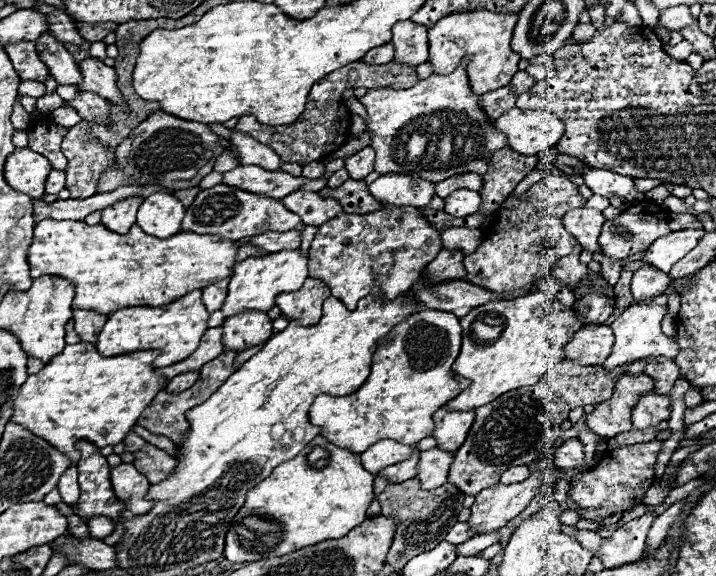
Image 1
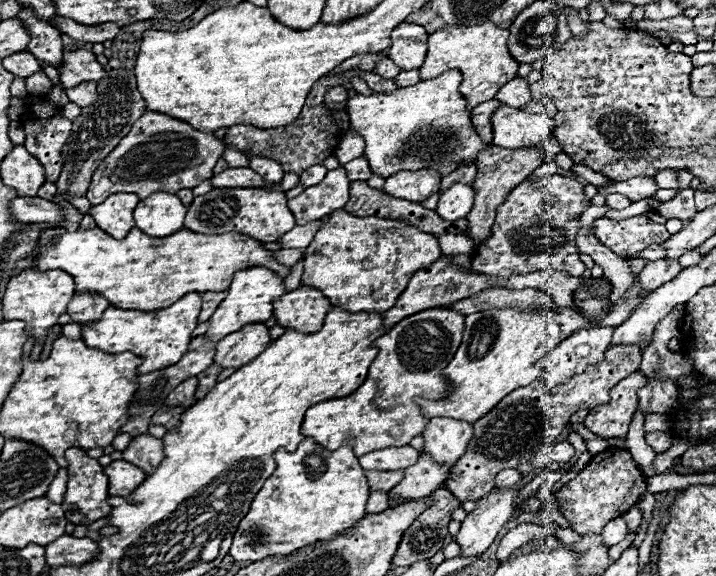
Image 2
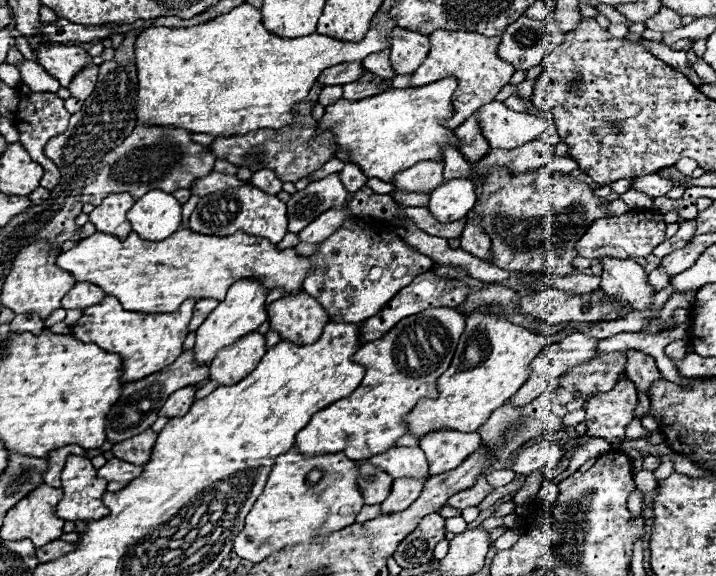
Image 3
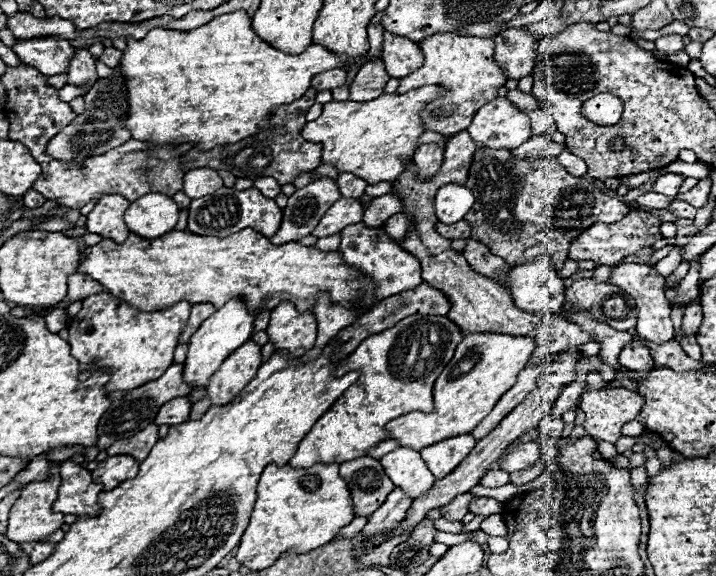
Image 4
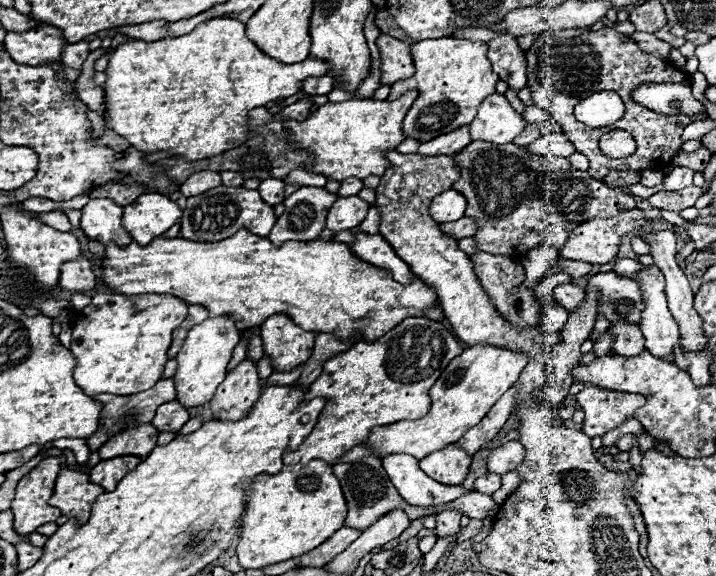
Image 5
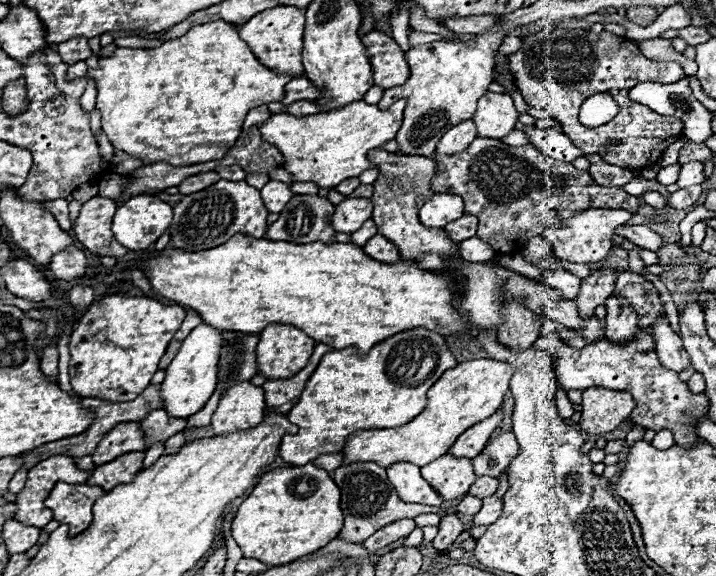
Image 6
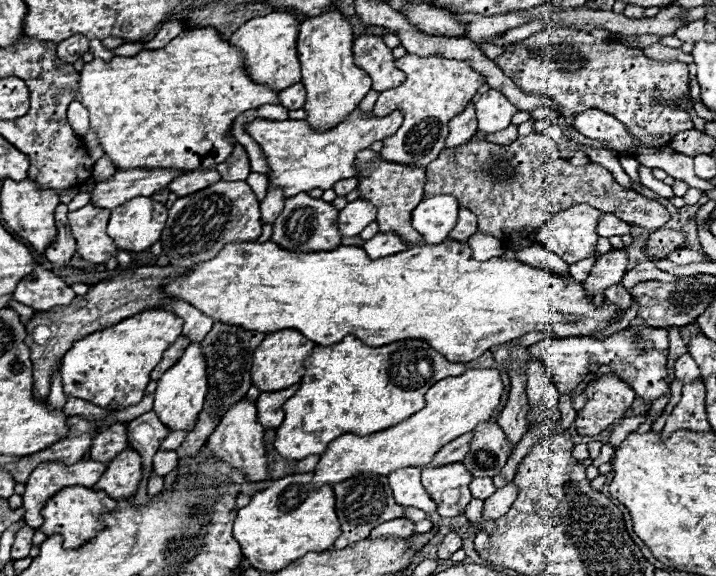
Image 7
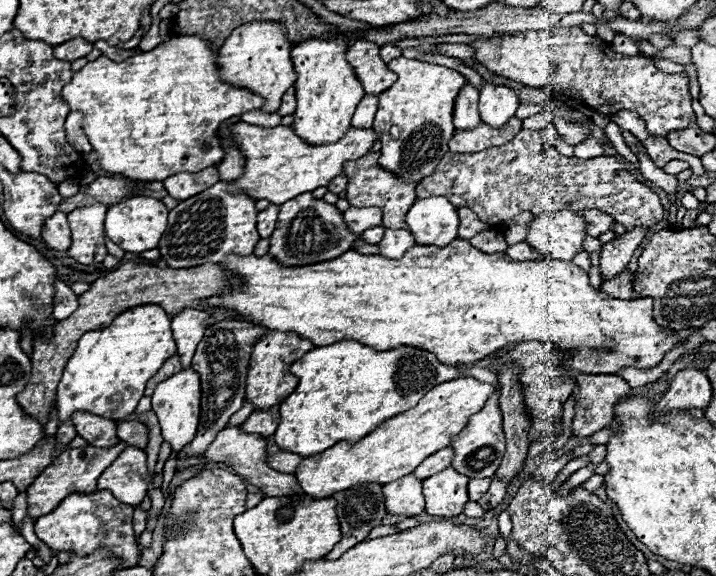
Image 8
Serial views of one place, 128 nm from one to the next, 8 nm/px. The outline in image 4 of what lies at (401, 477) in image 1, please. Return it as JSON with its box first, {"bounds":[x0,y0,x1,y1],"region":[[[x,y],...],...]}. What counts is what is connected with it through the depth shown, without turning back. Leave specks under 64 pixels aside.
{"bounds":[340,456,396,516],"region":[[[368,456],[342,462],[340,476],[348,484],[354,504],[354,516],[372,516],[372,512],[376,512],[376,508],[384,504],[388,492],[396,488],[384,474],[384,468],[380,468],[380,460]]]}

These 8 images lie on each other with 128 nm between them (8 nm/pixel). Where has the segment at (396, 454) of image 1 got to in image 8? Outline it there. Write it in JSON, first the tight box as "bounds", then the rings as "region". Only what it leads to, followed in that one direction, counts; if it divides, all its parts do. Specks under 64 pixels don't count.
{"bounds":[382,474,424,516],"region":[[[414,474],[402,476],[390,484],[382,486],[386,508],[390,514],[418,516],[424,512],[424,496],[422,496],[422,480]]]}

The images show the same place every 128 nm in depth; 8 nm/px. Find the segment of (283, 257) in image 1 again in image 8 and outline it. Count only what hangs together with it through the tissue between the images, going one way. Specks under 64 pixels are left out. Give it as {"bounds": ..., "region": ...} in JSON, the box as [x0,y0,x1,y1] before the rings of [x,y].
{"bounds":[152,368,200,450],"region":[[[188,368],[172,378],[160,382],[152,394],[152,410],[158,416],[162,436],[172,446],[172,450],[182,450],[192,436],[196,436],[198,430],[198,418],[200,418],[200,376]]]}

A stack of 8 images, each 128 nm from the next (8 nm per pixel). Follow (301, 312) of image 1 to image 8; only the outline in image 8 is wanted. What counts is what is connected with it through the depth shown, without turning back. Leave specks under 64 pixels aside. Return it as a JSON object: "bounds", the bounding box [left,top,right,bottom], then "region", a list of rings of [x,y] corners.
{"bounds":[244,330,316,410],"region":[[[268,330],[258,344],[252,348],[252,358],[250,358],[250,370],[246,376],[246,396],[244,400],[254,404],[256,410],[272,408],[288,398],[290,392],[294,392],[298,378],[290,374],[290,366],[294,360],[300,360],[306,352],[314,350],[316,346],[310,340],[300,338],[294,332],[278,332],[278,330]]]}

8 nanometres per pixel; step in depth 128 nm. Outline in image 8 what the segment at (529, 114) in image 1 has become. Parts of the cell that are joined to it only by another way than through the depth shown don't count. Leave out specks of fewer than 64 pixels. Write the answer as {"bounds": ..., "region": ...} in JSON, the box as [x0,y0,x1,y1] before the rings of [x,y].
{"bounds":[480,84,518,128],"region":[[[484,84],[480,90],[480,118],[492,128],[502,128],[516,114],[518,104],[518,94],[506,86]]]}

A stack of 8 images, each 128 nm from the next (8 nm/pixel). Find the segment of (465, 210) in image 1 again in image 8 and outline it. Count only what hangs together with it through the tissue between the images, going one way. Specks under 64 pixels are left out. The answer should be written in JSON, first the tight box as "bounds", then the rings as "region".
{"bounds":[406,196,458,248],"region":[[[444,196],[416,200],[406,214],[406,224],[420,246],[442,248],[458,238],[458,214]]]}

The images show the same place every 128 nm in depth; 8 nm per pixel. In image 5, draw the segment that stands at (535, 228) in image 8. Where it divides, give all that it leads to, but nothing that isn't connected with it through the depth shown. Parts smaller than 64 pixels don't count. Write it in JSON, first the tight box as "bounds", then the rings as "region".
{"bounds":[558,208,646,264],"region":[[[638,208],[622,212],[620,216],[612,216],[612,218],[596,216],[596,218],[588,220],[588,222],[584,222],[584,224],[576,226],[568,234],[568,240],[558,250],[558,256],[566,258],[566,260],[582,260],[582,262],[590,262],[590,264],[608,264],[608,262],[612,262],[616,258],[622,236],[630,236],[636,230],[642,230],[644,226],[646,226],[646,218],[644,218],[642,210],[638,210]]]}

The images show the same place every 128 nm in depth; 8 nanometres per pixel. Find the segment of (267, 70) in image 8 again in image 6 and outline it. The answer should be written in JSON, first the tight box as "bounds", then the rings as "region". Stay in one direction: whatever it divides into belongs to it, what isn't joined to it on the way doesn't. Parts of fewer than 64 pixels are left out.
{"bounds":[240,6,306,78],"region":[[[276,6],[252,16],[242,28],[240,38],[256,52],[256,58],[272,72],[288,72],[288,76],[296,78],[302,68],[302,32],[304,32],[304,14],[306,10],[294,6]]]}

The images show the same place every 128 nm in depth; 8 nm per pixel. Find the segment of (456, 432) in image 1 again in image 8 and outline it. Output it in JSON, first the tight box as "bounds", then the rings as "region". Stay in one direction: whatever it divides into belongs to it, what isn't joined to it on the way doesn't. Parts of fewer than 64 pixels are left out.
{"bounds":[422,468,468,518],"region":[[[446,468],[426,478],[422,484],[428,514],[452,518],[464,512],[464,504],[468,502],[468,478],[454,468]]]}

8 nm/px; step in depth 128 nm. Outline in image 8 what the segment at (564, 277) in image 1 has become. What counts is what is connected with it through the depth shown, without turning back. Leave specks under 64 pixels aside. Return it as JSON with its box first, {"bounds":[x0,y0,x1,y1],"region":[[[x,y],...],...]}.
{"bounds":[416,130,664,230],"region":[[[520,130],[508,144],[494,146],[474,154],[452,154],[448,152],[440,164],[436,166],[434,174],[424,178],[416,186],[418,198],[428,196],[446,196],[456,208],[472,208],[480,220],[488,224],[502,224],[516,218],[520,212],[530,210],[534,216],[552,210],[588,210],[596,208],[610,214],[618,224],[624,224],[626,230],[634,226],[656,226],[664,218],[664,208],[656,192],[650,186],[636,180],[636,176],[628,170],[628,166],[614,156],[598,156],[592,160],[580,160],[576,156],[560,156],[552,146],[542,142],[540,130]]]}

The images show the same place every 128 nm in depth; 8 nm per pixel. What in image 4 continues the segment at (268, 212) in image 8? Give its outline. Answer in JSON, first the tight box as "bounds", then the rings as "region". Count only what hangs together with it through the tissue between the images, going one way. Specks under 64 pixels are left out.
{"bounds":[254,178,280,198],"region":[[[258,178],[254,180],[254,188],[258,188],[268,198],[276,198],[280,194],[280,184],[274,178]]]}

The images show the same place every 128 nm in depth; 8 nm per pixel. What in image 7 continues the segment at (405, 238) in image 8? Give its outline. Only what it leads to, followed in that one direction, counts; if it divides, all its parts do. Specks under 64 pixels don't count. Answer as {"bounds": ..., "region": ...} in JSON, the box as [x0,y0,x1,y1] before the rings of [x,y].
{"bounds":[364,232,408,258],"region":[[[378,232],[372,240],[368,240],[364,244],[364,250],[368,252],[370,258],[386,258],[386,256],[398,254],[406,248],[408,248],[408,244],[404,240],[400,240],[400,236],[394,232]]]}

